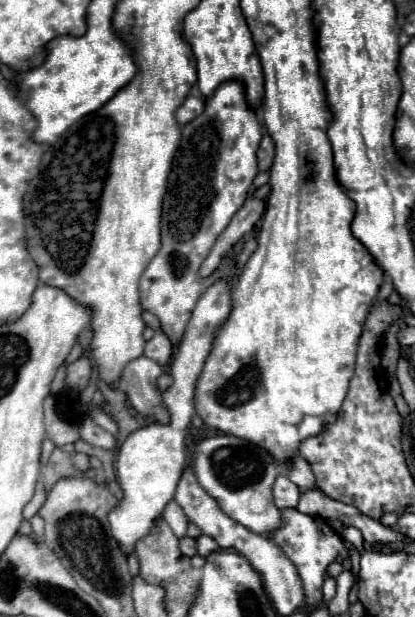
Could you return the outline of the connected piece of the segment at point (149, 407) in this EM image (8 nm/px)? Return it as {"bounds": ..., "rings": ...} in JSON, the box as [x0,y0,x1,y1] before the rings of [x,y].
{"bounds":[121,359,169,423],"rings":[[[135,359],[125,367],[121,385],[131,405],[139,413],[149,415],[155,421],[167,423],[169,415],[167,415],[167,409],[161,405],[161,391],[155,387],[155,379],[163,371],[165,367],[153,359]]]}

